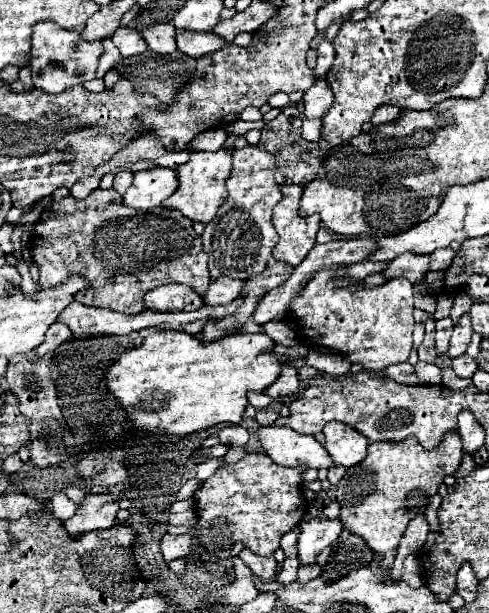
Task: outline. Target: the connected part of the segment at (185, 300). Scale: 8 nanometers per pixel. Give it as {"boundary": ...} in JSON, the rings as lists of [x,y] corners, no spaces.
{"boundary":[[[164,284],[144,294],[144,308],[154,312],[188,312],[202,306],[202,296],[184,284]]]}

